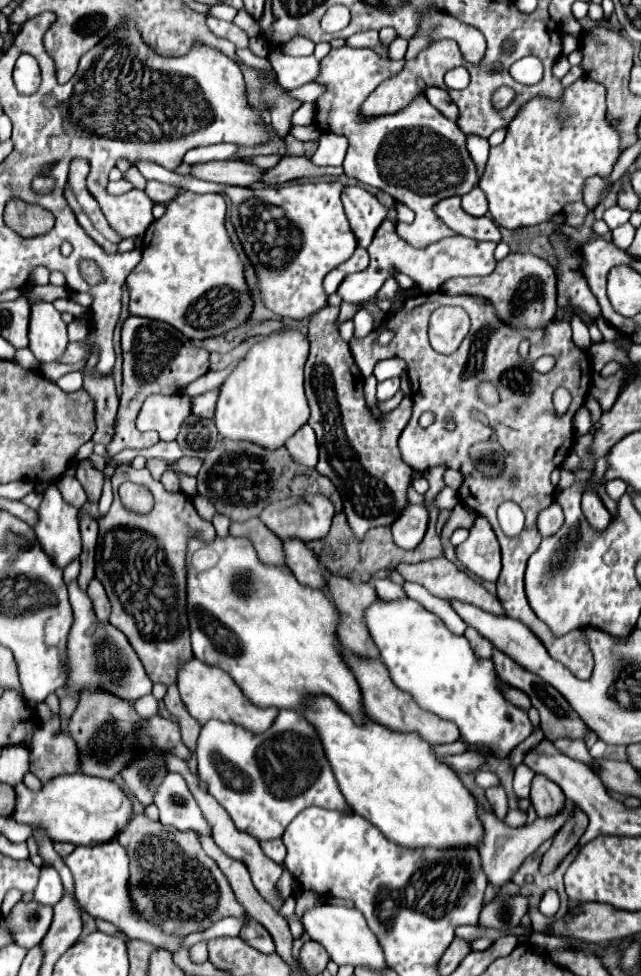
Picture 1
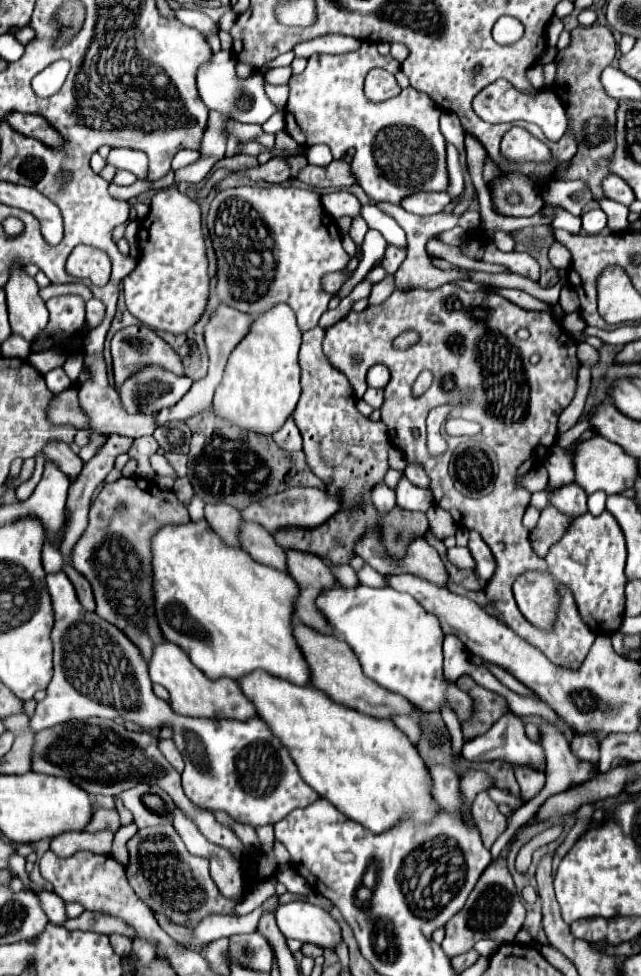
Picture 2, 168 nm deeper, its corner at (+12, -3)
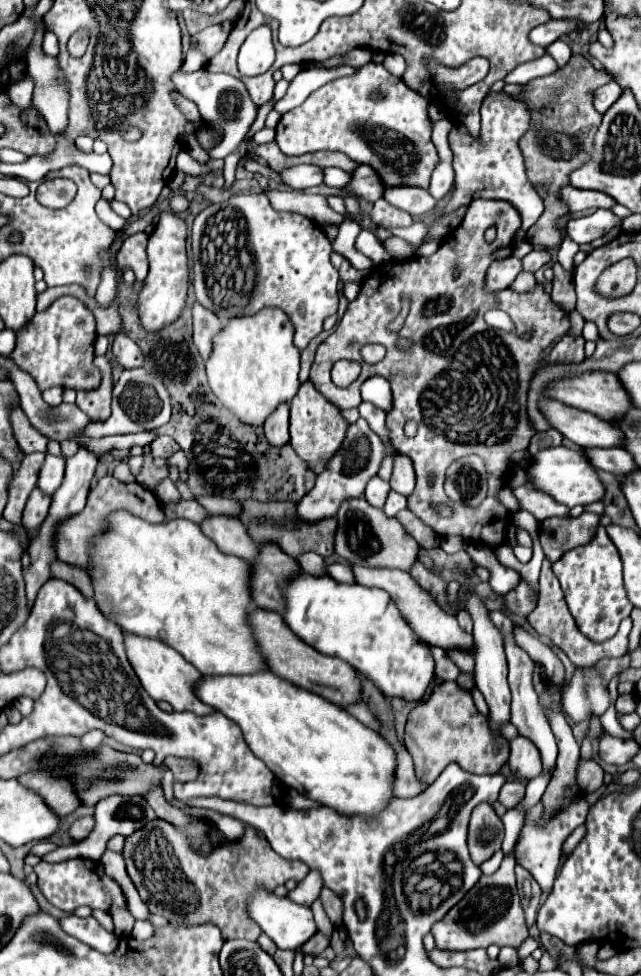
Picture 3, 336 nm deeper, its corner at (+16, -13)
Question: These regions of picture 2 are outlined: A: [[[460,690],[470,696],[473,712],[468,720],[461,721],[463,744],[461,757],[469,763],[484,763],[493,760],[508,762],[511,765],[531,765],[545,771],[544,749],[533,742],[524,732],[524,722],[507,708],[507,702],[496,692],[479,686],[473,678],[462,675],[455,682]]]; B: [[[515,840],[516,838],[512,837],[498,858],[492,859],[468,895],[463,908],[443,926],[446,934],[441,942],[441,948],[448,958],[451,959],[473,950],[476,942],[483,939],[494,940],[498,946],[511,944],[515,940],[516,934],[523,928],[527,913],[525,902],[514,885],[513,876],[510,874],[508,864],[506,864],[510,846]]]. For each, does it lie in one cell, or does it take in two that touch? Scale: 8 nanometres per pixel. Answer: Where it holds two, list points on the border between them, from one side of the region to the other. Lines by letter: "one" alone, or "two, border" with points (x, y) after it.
A: two, border (507, 708), (484, 733), (465, 742)
B: one

